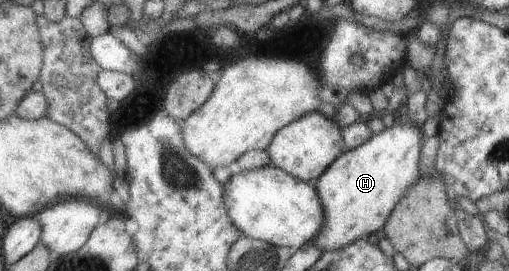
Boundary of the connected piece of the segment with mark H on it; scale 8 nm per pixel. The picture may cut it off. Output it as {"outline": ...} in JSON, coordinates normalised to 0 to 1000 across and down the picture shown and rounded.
{"outline":[[[790,406],[782,458],[776,443],[770,469],[733,498],[719,528],[695,550],[678,554],[662,579],[642,627],[615,675],[629,764],[635,771],[633,845],[613,871],[587,915],[621,911],[629,930],[652,930],[695,897],[701,882],[719,882],[729,860],[750,849],[776,768],[776,756],[798,720],[798,708],[821,675],[825,635],[821,624],[825,565],[825,469],[806,454]]]}

